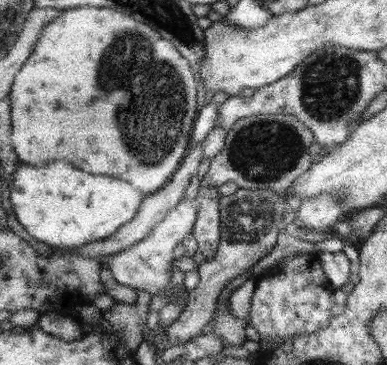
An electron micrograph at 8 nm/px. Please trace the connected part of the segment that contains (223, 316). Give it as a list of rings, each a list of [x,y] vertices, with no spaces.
[[[226,302],[215,315],[214,319],[214,333],[222,338],[223,346],[239,346],[242,347],[246,342],[246,326],[249,322],[240,320],[232,310],[230,310],[230,303]]]

